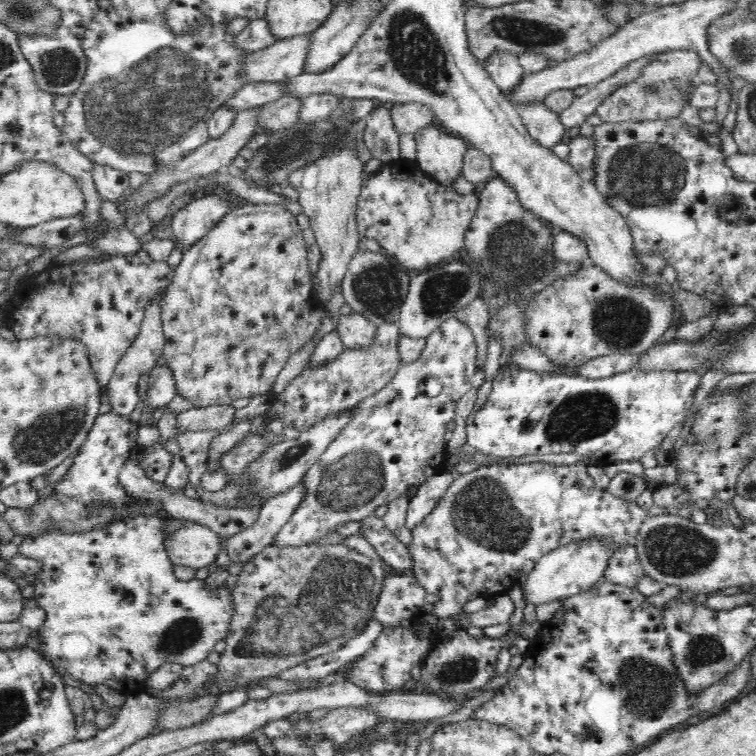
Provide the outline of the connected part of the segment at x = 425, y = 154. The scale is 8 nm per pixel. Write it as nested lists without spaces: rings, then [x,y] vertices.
[[[436,123],[418,130],[414,137],[419,169],[452,189],[454,180],[462,175],[463,156],[468,145],[466,140],[446,133]]]

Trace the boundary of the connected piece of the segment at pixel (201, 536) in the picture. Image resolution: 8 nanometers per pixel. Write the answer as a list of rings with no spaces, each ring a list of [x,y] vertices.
[[[194,521],[182,526],[170,541],[163,543],[172,564],[196,571],[217,562],[216,556],[222,552],[220,535]]]

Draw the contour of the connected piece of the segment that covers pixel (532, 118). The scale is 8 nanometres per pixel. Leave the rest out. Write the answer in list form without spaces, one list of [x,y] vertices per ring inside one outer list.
[[[528,104],[519,109],[526,129],[540,146],[550,149],[566,141],[566,127],[560,122],[559,113],[548,110],[543,104]]]

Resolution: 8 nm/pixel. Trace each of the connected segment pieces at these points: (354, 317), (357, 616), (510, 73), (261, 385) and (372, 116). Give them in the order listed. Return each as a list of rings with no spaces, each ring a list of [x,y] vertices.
[[[352,312],[347,316],[339,316],[339,324],[336,331],[340,333],[344,348],[351,349],[369,345],[374,338],[376,327],[366,316]]]
[[[273,544],[267,546],[253,558],[251,562],[244,564],[242,572],[238,574],[238,582],[235,587],[230,590],[231,601],[233,604],[233,613],[229,622],[229,627],[224,640],[226,648],[221,653],[220,660],[217,664],[220,676],[218,676],[218,685],[220,692],[228,691],[234,686],[246,685],[259,678],[274,678],[278,677],[282,672],[292,668],[302,662],[308,662],[310,659],[330,654],[340,650],[350,639],[356,638],[358,634],[364,632],[366,624],[373,618],[375,606],[379,600],[382,586],[384,586],[386,573],[379,561],[358,553],[354,548],[348,548],[346,544],[316,544],[308,546],[288,546],[288,548],[276,548]]]
[[[506,52],[494,53],[485,69],[506,97],[512,96],[515,90],[521,86],[522,78],[525,75],[518,56]]]
[[[248,202],[225,214],[217,226],[212,227],[206,235],[184,249],[182,260],[174,270],[174,278],[164,290],[165,294],[162,298],[161,321],[165,338],[162,355],[166,360],[167,367],[173,372],[177,393],[186,400],[190,400],[194,408],[232,405],[234,400],[238,400],[238,398],[252,398],[253,396],[270,393],[279,372],[284,368],[290,355],[300,350],[302,345],[312,338],[312,335],[320,326],[324,305],[320,304],[312,285],[312,272],[310,272],[308,257],[306,256],[308,248],[304,245],[302,231],[294,213],[290,212],[284,205],[280,203]]]
[[[380,106],[365,117],[366,128],[362,138],[371,158],[378,158],[382,163],[401,158],[400,135],[394,130],[389,110],[390,108]]]

